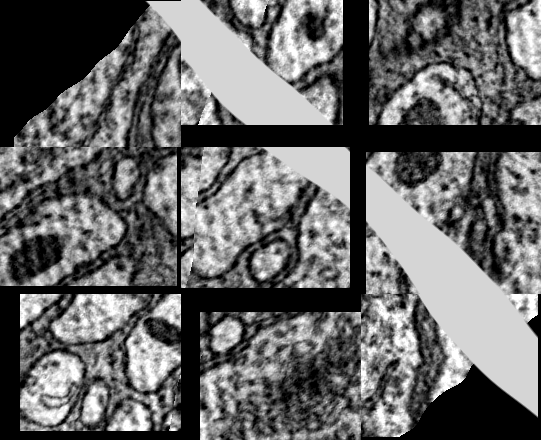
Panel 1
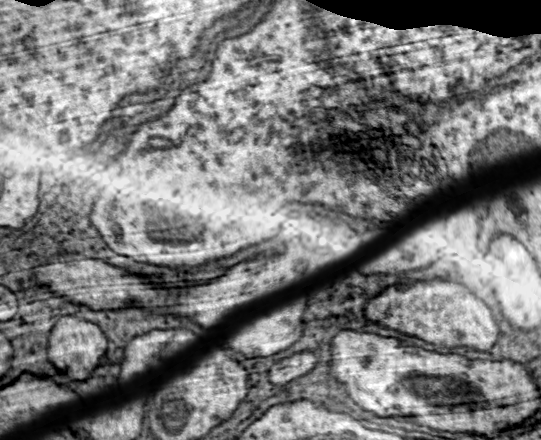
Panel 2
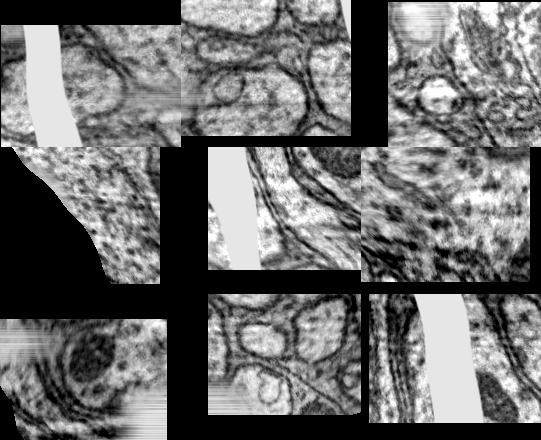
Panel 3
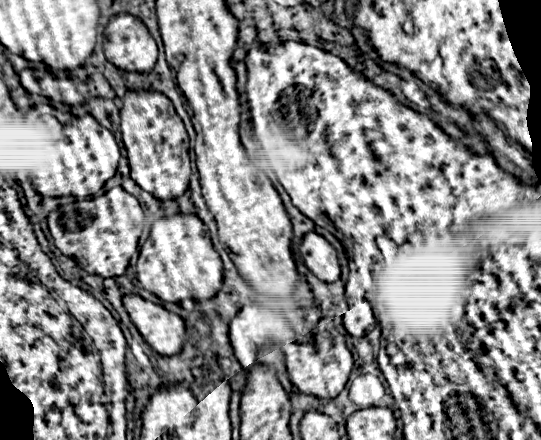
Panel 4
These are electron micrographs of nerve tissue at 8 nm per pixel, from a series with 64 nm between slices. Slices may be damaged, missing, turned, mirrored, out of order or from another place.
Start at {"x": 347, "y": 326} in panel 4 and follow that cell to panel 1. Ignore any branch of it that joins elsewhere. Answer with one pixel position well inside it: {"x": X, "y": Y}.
{"x": 225, "y": 333}

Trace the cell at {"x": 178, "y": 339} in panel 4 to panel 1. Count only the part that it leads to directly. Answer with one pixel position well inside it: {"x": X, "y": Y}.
{"x": 125, "y": 176}

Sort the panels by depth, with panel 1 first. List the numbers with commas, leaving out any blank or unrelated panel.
1, 2, 3, 4

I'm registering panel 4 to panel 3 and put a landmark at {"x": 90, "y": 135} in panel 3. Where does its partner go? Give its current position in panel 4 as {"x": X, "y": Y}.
{"x": 184, "y": 322}

